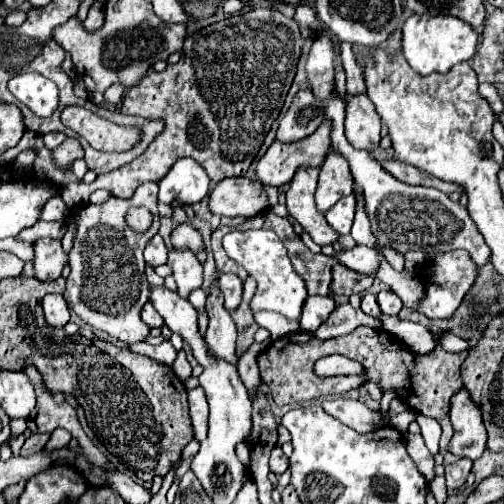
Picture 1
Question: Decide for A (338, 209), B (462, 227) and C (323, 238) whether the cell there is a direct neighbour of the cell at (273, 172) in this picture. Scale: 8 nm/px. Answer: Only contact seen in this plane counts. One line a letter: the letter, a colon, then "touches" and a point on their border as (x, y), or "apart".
A: apart
B: touches (330, 132)
C: touches (300, 167)

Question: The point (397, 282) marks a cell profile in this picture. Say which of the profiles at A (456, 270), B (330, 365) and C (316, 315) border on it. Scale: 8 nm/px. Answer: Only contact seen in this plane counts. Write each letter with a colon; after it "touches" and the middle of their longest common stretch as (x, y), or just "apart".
A: touches (423, 292)
B: apart
C: apart

